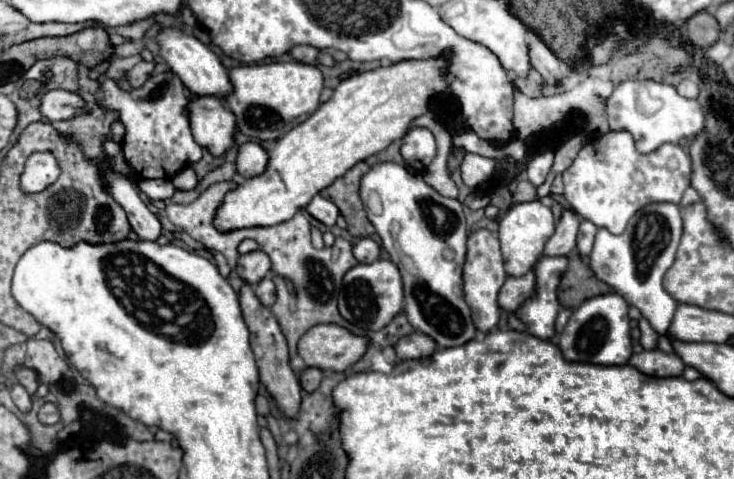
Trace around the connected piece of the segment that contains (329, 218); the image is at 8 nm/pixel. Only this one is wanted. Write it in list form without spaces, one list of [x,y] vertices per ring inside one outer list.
[[[315,195],[315,197],[309,201],[307,211],[309,211],[315,219],[319,219],[321,223],[325,223],[327,227],[335,225],[337,215],[339,215],[339,209],[335,207],[335,203],[329,201],[329,199],[325,199],[325,197],[321,197],[321,195]]]

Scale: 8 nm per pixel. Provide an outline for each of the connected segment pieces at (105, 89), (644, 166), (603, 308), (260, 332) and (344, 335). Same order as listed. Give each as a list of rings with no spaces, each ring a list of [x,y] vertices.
[[[173,71],[151,75],[141,87],[131,91],[123,91],[115,79],[105,79],[99,83],[95,97],[101,109],[115,111],[117,119],[123,123],[123,157],[137,177],[171,179],[179,169],[185,169],[203,157],[203,147],[195,143],[185,115],[185,105],[189,101],[187,89]]]
[[[609,131],[607,135],[587,143],[573,165],[563,173],[565,199],[573,211],[619,235],[627,227],[627,221],[649,203],[679,203],[683,191],[691,183],[691,157],[681,145],[665,143],[655,153],[637,153],[633,139],[627,131]]]
[[[619,293],[599,295],[587,299],[567,321],[559,335],[559,349],[567,361],[593,363],[593,365],[625,365],[631,357],[629,315],[627,301]]]
[[[243,285],[239,291],[239,303],[241,303],[241,311],[245,317],[245,323],[249,327],[251,333],[251,349],[257,361],[257,369],[259,369],[259,377],[261,383],[265,385],[265,389],[275,397],[279,409],[283,411],[283,415],[287,417],[295,417],[301,405],[301,385],[299,379],[295,377],[291,365],[289,365],[289,353],[287,353],[287,341],[285,335],[279,329],[279,323],[275,321],[273,313],[269,307],[261,305],[261,301],[255,297],[255,291],[251,285]]]
[[[327,323],[327,325],[315,325],[315,327],[311,327],[301,337],[297,349],[299,349],[299,355],[301,355],[301,359],[305,361],[307,367],[319,367],[323,371],[327,371],[327,369],[345,371],[347,367],[351,367],[351,365],[355,365],[357,361],[363,359],[363,355],[367,351],[367,345],[369,345],[369,339],[367,337],[355,335],[355,333],[347,331],[341,325]]]

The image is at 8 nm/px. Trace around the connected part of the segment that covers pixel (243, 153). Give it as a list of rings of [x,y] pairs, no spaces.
[[[243,143],[237,151],[237,173],[241,177],[255,177],[265,171],[267,165],[267,151],[259,143]]]

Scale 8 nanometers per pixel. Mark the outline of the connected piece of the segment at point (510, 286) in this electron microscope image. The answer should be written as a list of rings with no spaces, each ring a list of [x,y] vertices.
[[[525,273],[523,277],[507,277],[499,291],[499,307],[515,311],[535,289],[535,273]]]

